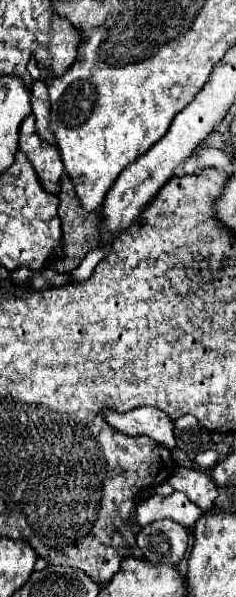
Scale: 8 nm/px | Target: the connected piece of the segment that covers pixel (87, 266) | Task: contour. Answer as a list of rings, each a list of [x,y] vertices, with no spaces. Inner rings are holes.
[[[100,248],[100,250],[92,250],[84,260],[82,260],[82,264],[80,264],[80,268],[76,268],[74,272],[72,272],[72,282],[82,282],[82,280],[86,280],[90,274],[92,274],[92,270],[94,270],[94,266],[104,258],[104,250]]]

